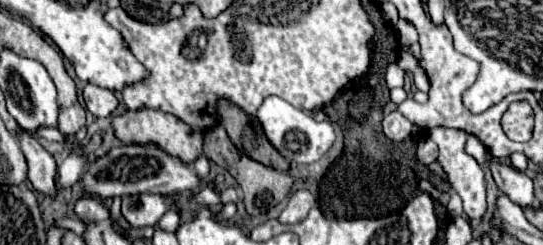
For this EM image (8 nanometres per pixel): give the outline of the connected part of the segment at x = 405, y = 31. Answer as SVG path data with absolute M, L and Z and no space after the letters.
M399 19L395 31L397 31L397 37L401 39L401 43L405 43L405 45L415 45L417 39L419 39L415 25L409 23L407 19Z

